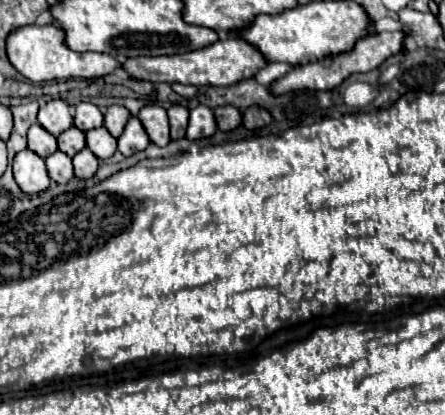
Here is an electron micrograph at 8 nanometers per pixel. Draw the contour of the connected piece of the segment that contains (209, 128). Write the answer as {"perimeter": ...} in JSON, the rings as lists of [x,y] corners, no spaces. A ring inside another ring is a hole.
{"perimeter":[[[199,105],[191,109],[189,113],[189,127],[187,127],[187,139],[203,139],[211,137],[217,131],[217,123],[213,117],[213,111],[205,105]]]}

